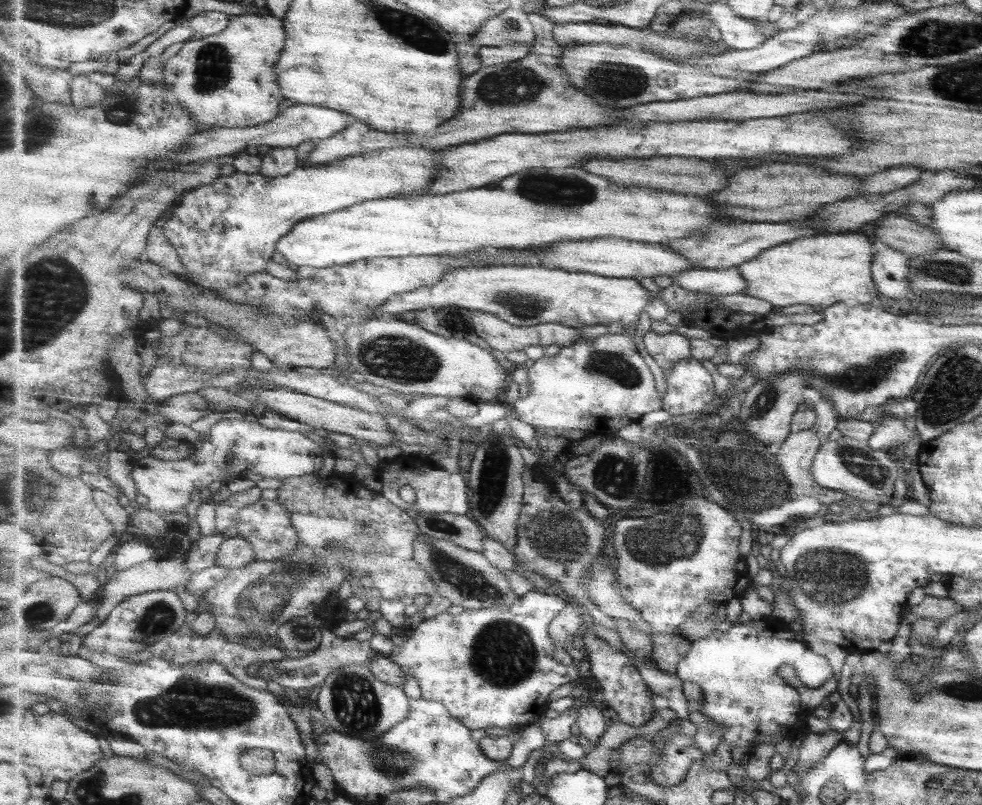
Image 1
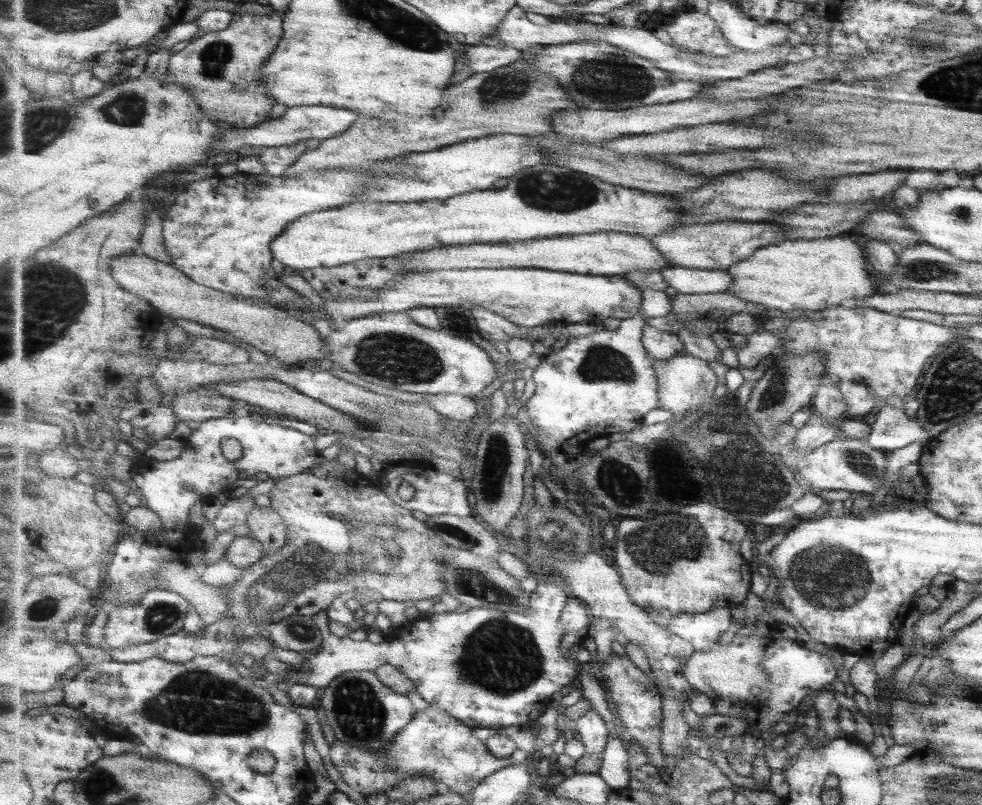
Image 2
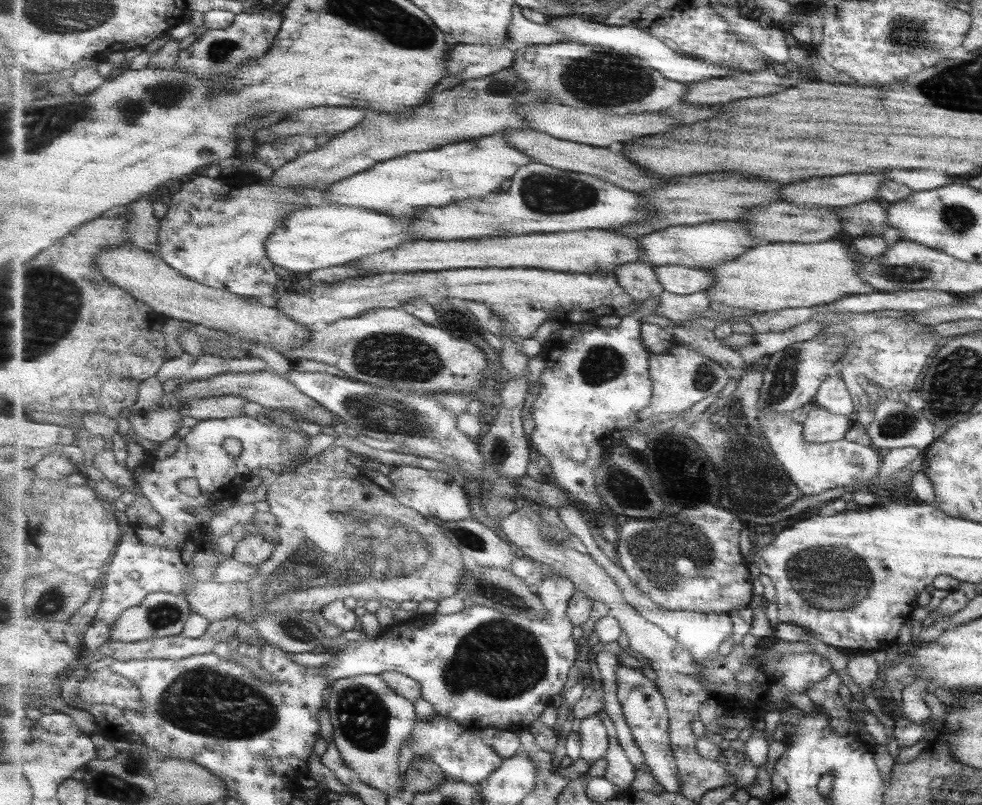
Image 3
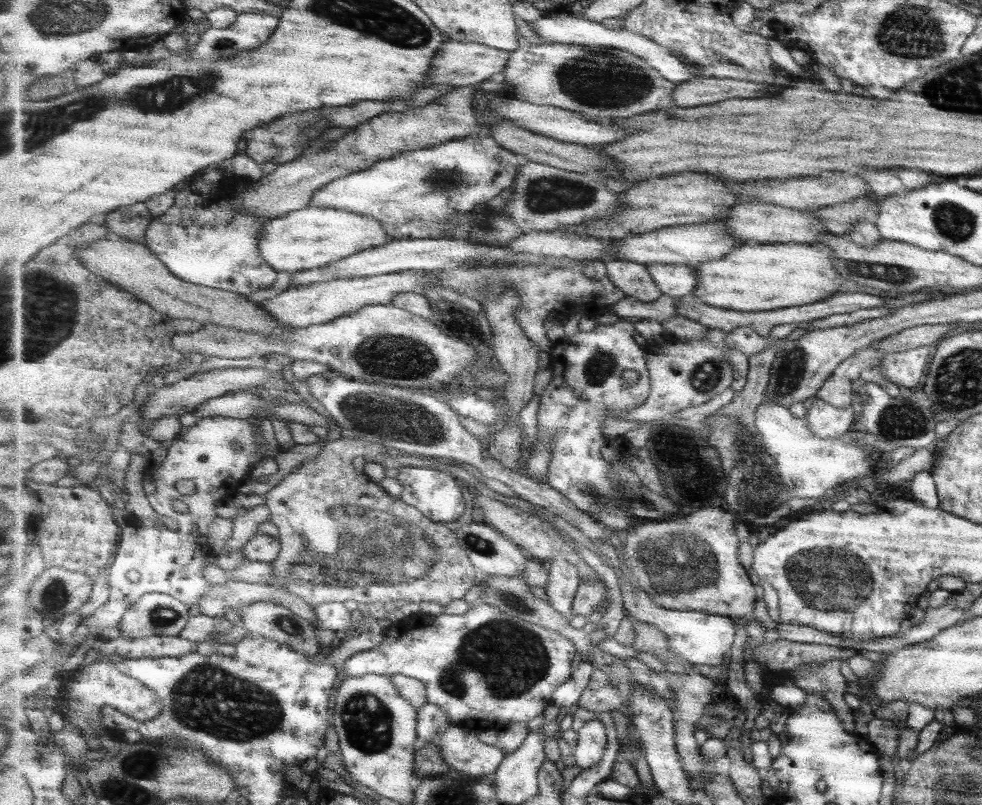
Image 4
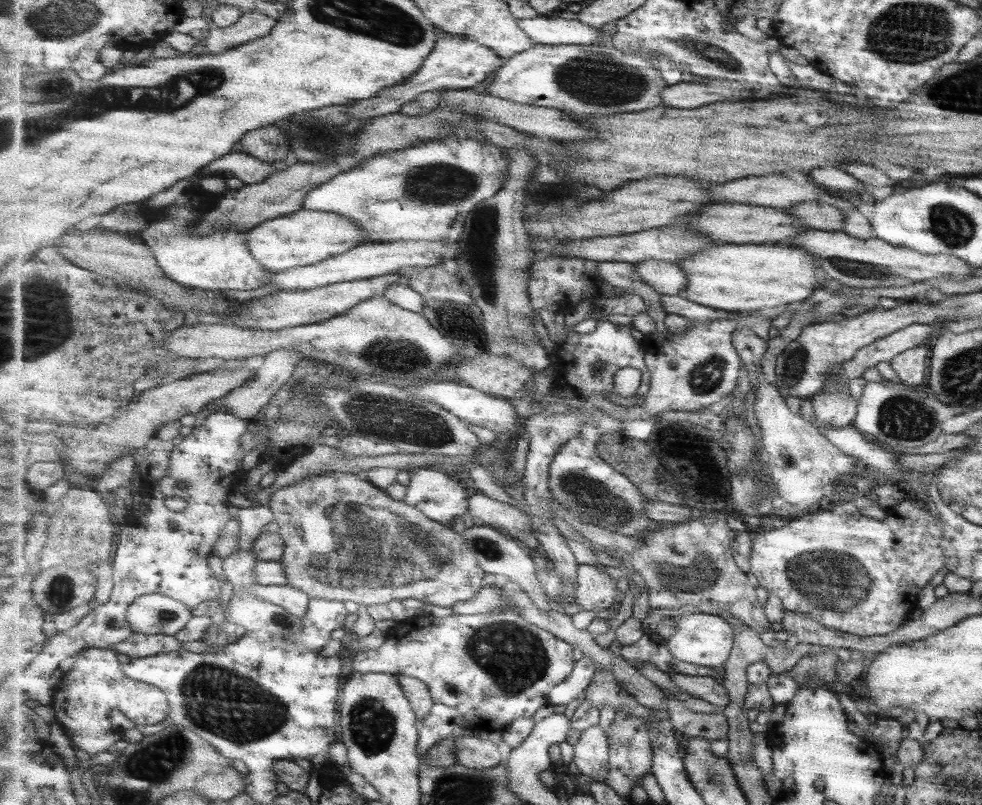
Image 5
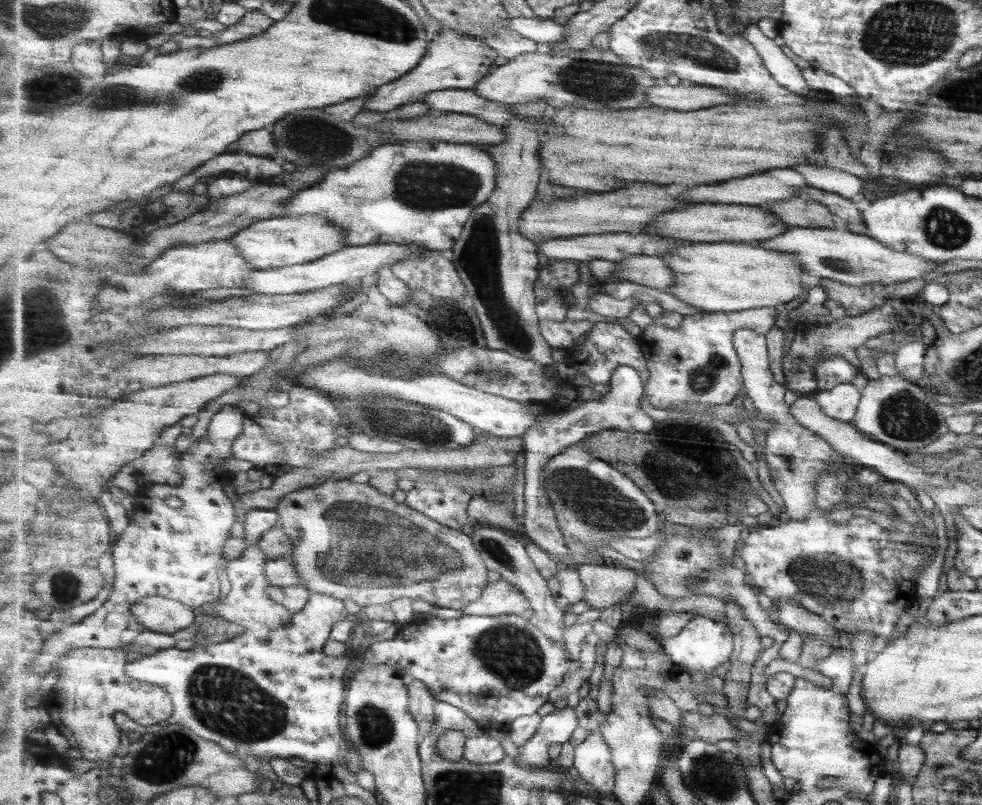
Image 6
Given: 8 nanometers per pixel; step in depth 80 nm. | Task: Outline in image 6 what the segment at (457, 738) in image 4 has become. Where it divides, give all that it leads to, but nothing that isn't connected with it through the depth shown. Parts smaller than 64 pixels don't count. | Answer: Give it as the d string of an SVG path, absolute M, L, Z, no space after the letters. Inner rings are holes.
M488 734L468 736L465 746L463 759L471 762L471 764L498 764L506 757L501 741L489 737Z

